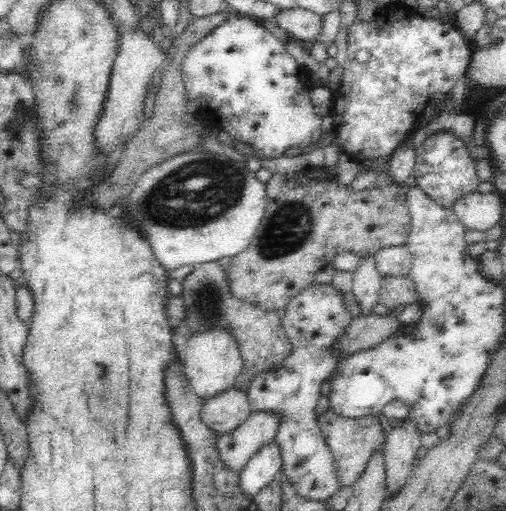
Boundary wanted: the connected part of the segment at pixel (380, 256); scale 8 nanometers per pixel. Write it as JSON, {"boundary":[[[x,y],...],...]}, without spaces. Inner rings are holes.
{"boundary":[[[393,245],[382,248],[374,254],[375,265],[382,278],[385,276],[409,276],[412,268],[412,254],[407,245]]]}

